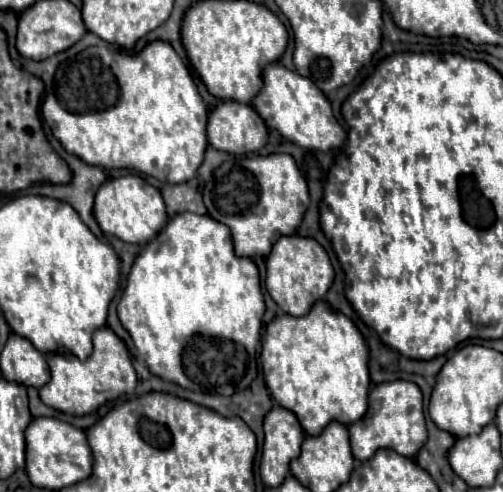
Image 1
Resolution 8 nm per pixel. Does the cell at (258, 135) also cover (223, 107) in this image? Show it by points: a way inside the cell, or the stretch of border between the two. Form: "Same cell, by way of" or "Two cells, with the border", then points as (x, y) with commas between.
Same cell, by way of (238, 120), (230, 115)

